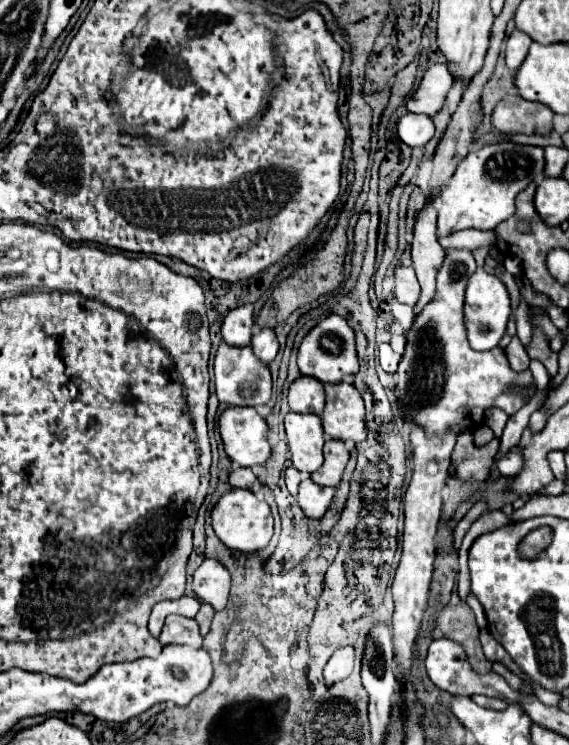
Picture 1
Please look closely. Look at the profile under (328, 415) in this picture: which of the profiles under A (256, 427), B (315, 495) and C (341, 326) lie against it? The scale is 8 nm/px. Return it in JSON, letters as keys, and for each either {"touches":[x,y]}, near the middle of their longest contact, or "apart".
{"A":"apart","B":"apart","C":{"touches":[332,383]}}

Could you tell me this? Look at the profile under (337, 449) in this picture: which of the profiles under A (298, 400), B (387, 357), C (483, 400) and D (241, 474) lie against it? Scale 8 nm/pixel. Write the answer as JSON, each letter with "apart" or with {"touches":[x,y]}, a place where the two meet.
{"A":"apart","B":"apart","C":"apart","D":"apart"}

